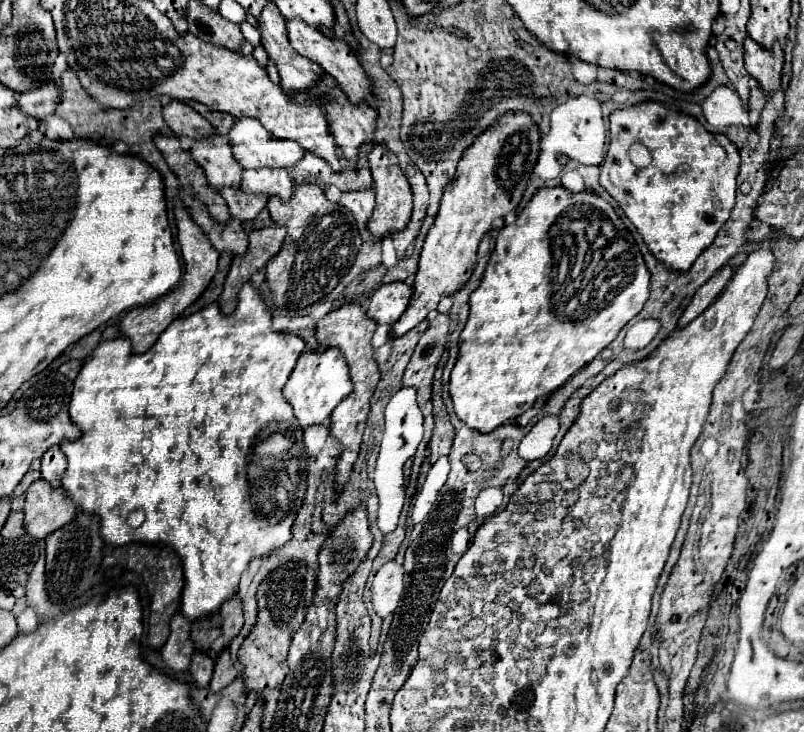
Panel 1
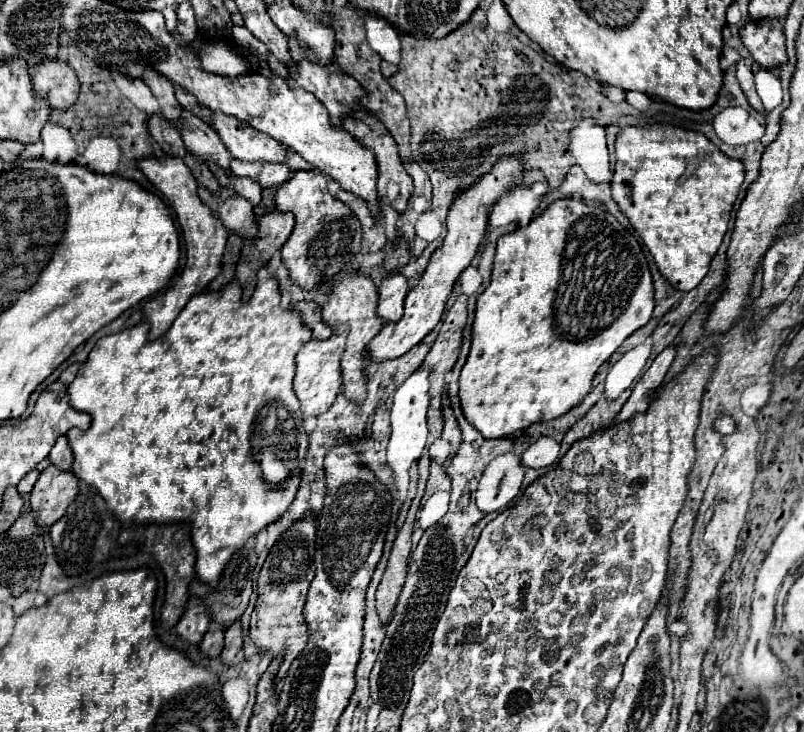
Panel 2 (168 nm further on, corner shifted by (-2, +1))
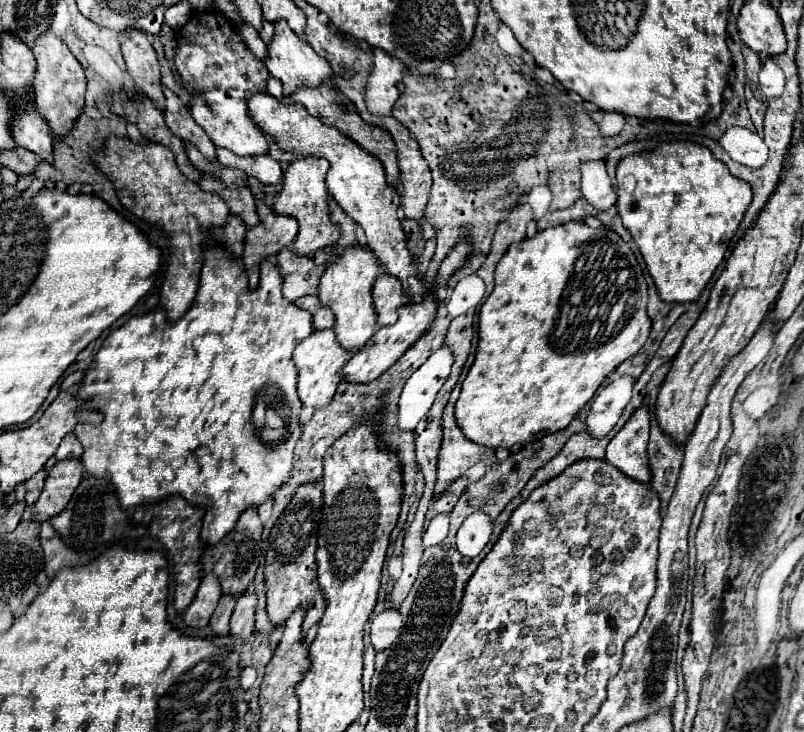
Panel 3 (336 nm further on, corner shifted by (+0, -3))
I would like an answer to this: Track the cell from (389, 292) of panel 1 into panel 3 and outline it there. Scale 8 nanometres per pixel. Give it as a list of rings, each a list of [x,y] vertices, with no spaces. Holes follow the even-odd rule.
[[[380,275],[374,283],[374,307],[378,311],[380,325],[394,325],[398,321],[398,309],[404,305],[402,283],[392,275]]]

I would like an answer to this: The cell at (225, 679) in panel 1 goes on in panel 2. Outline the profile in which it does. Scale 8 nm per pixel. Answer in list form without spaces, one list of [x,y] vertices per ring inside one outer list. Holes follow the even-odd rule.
[[[240,619],[234,621],[228,629],[226,629],[226,641],[224,641],[224,649],[220,659],[226,665],[236,665],[240,661],[244,661],[244,649],[242,649],[242,623]]]

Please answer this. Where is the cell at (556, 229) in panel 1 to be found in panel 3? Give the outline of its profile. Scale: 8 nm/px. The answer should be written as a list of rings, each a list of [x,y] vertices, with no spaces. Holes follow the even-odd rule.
[[[568,221],[556,227],[548,227],[544,231],[538,231],[532,239],[524,239],[520,243],[512,243],[502,259],[496,265],[496,287],[490,293],[490,297],[480,307],[480,323],[478,323],[478,349],[474,363],[462,383],[460,397],[456,401],[456,421],[458,427],[464,431],[468,439],[472,439],[478,445],[496,449],[496,447],[512,447],[514,443],[526,443],[538,433],[554,433],[564,429],[578,411],[592,399],[600,383],[606,379],[608,373],[612,373],[622,361],[630,359],[640,351],[640,347],[646,343],[650,335],[650,317],[646,313],[646,301],[648,301],[648,287],[642,273],[642,267],[638,259],[634,257],[634,251],[628,243],[620,239],[620,235],[608,227],[588,227],[582,221]]]

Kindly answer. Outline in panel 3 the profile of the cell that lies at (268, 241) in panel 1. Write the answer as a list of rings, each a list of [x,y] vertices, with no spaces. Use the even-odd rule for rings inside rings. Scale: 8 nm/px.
[[[266,205],[258,207],[258,215],[260,215],[260,225],[246,233],[244,253],[242,253],[250,289],[258,287],[260,263],[266,257],[276,255],[280,249],[288,247],[298,233],[296,219],[286,215],[276,215]]]

